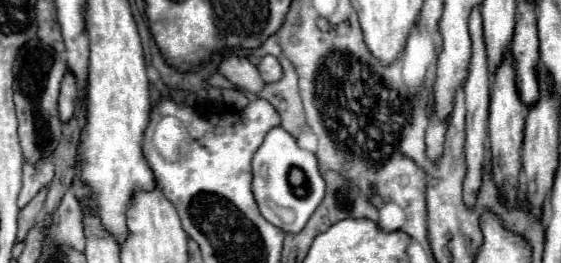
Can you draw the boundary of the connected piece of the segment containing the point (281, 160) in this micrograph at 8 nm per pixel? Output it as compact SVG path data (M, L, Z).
M273 127L265 135L263 145L257 149L257 153L253 157L253 195L255 195L255 201L259 205L261 215L271 225L275 225L287 233L299 233L305 227L305 223L309 221L309 217L313 215L313 211L317 209L317 205L325 197L325 179L321 177L321 171L317 167L315 153L299 147L295 137L289 131L285 131L281 127Z

